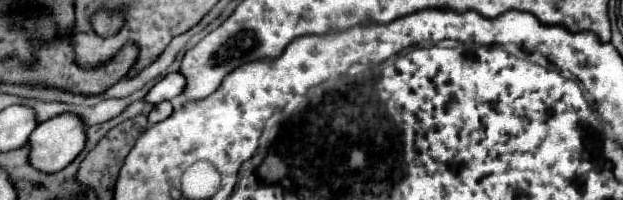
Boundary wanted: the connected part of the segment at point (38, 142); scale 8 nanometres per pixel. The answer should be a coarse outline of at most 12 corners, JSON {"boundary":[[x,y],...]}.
{"boundary":[[74,112],[42,122],[30,136],[32,166],[66,168],[86,144]]}

